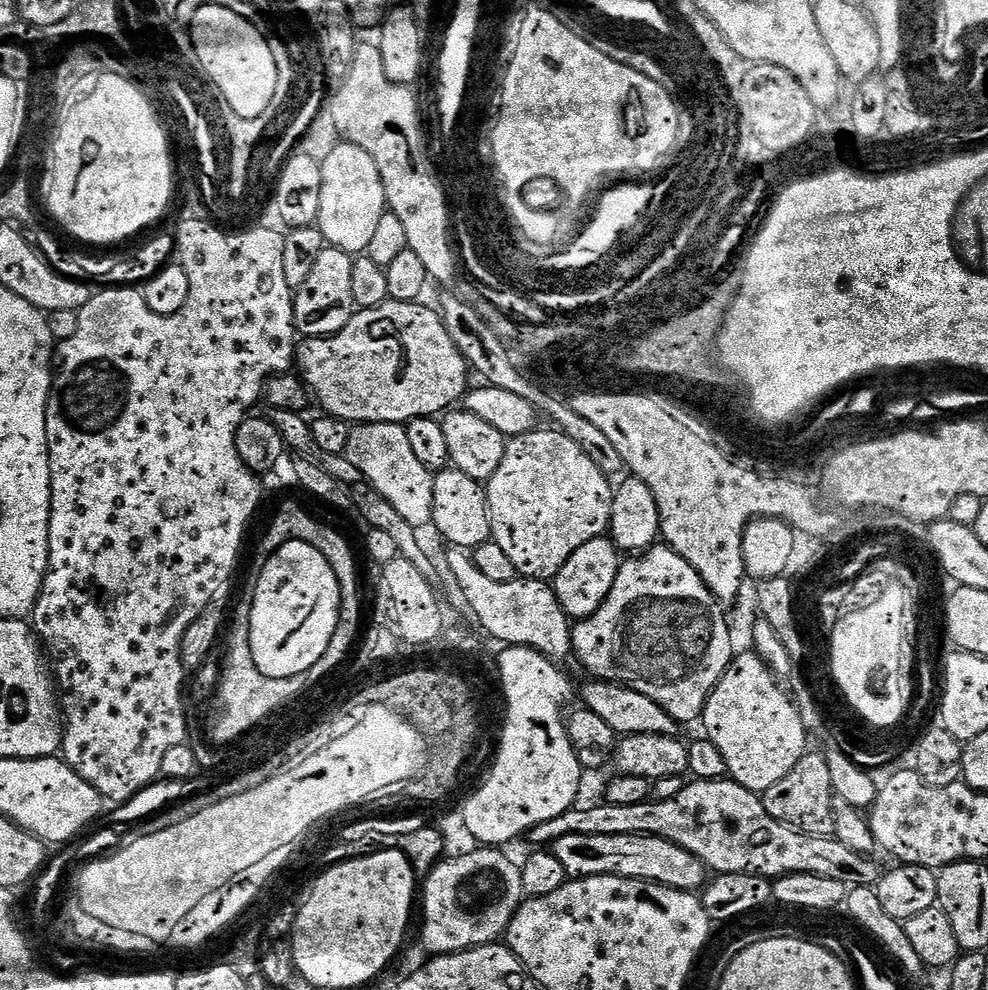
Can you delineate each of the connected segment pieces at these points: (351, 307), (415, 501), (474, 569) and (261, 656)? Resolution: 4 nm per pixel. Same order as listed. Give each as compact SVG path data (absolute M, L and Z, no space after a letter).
M326 246L322 254L318 254L318 262L314 262L314 270L310 270L310 278L302 282L300 288L295 289L292 305L294 306L294 318L296 319L296 331L301 337L333 336L350 322L350 318L358 311L354 300L353 279L351 277L353 253L344 252L341 248Z
M361 424L353 427L348 443L347 458L366 474L368 484L410 522L418 528L432 522L434 514L433 473L418 462L414 449L410 447L408 429L403 424Z
M449 547L447 549L447 560L451 579L461 588L465 596L467 610L476 615L476 620L496 640L501 640L501 645L515 646L517 648L533 648L536 652L551 658L556 662L564 662L567 656L573 655L572 628L570 618L562 610L562 606L556 597L555 587L551 583L534 580L531 578L518 578L514 582L493 582L486 578L482 570L473 562L471 555L465 549Z
M295 540L282 545L257 576L256 593L250 596L254 666L272 679L308 673L326 654L340 621L340 587L330 562L314 546Z

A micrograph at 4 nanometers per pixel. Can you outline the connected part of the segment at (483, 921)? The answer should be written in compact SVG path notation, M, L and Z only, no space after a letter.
M480 846L476 851L470 854L462 854L461 856L450 856L440 861L436 865L436 869L428 875L422 884L422 900L424 896L424 948L428 954L432 956L445 956L451 952L464 952L468 948L475 948L482 944L497 943L507 933L510 922L514 918L514 914L520 909L526 897L524 887L522 886L522 874L520 873L521 865L516 864L507 856L507 851L501 850L496 846Z

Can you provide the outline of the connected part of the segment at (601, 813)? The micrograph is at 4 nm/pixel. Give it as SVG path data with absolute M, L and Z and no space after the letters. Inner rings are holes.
M723 778L721 780L693 779L687 786L674 794L674 798L658 800L649 798L634 806L618 806L601 802L593 808L573 806L566 814L558 814L558 818L550 818L550 822L542 822L534 826L530 839L536 846L555 845L558 838L566 838L566 834L626 834L627 836L657 836L666 838L692 854L716 874L734 874L749 872L755 876L779 878L790 874L818 874L822 878L840 880L846 886L875 886L884 877L885 865L872 860L871 855L852 850L846 842L837 840L835 836L808 836L799 832L789 824L778 822L778 818L770 818L766 814L763 799L757 793L746 790L737 780Z

